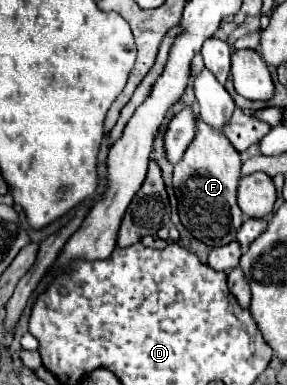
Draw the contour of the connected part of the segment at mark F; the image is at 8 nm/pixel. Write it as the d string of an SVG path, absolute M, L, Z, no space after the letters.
M196 119L196 135L184 157L174 165L172 189L178 199L182 225L208 247L228 245L236 239L242 225L242 211L236 203L236 187L240 181L240 155L226 135Z

